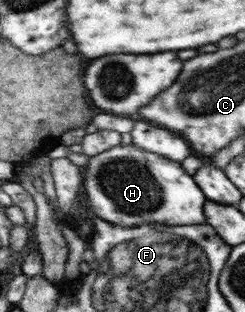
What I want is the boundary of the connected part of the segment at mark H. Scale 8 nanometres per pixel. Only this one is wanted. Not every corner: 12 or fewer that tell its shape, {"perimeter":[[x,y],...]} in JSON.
{"perimeter":[[133,144],[90,157],[84,187],[115,225],[203,225],[181,162]]}

